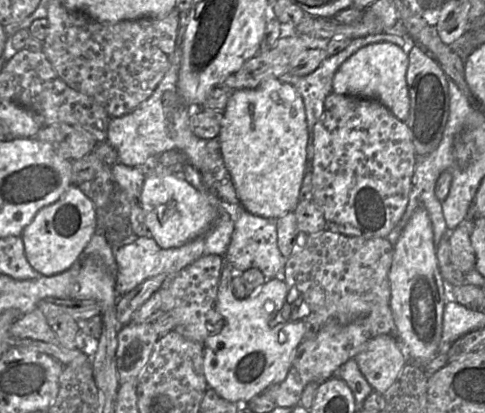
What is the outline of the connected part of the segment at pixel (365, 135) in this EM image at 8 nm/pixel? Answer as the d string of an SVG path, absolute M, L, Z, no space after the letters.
M330 93L323 115L314 126L311 163L312 201L322 211L326 228L348 236L386 238L402 218L412 189L416 153L406 122L398 120L380 102L360 96Z

